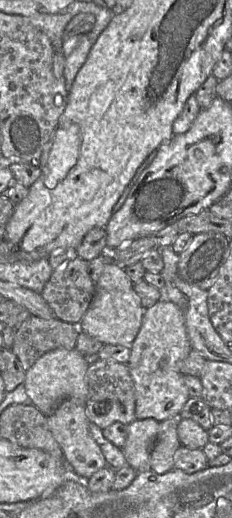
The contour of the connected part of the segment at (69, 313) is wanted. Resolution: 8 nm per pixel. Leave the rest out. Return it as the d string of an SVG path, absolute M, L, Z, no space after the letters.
M72 256L53 270L40 294L60 321L79 325L94 297L96 283L87 273L87 264Z

